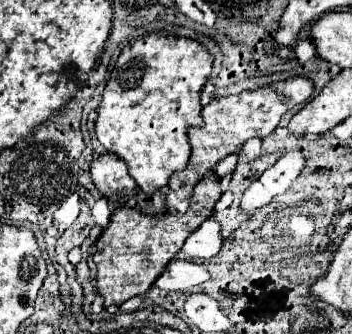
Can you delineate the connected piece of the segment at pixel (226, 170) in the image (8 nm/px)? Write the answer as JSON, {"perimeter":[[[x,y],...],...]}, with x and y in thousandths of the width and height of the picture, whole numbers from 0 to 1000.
{"perimeter":[[[648,464],[642,476],[631,476],[631,488],[619,488],[619,500],[608,500],[602,506],[602,518],[608,524],[619,524],[619,530],[636,530],[636,524],[653,524],[659,512],[665,512],[665,500],[670,500],[670,464]]]}

